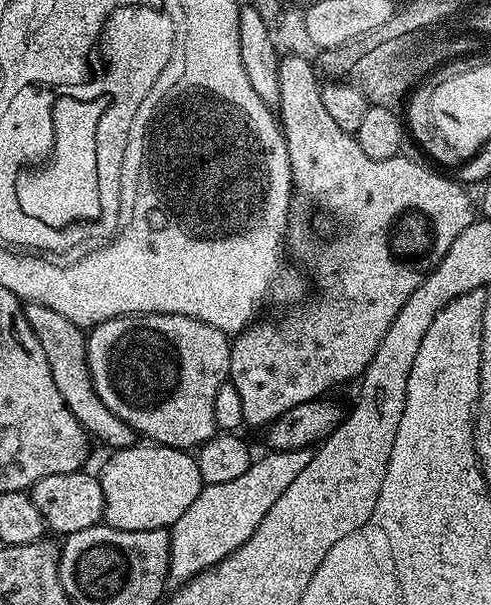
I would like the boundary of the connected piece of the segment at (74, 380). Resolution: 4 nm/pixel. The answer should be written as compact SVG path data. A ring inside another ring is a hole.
M37 303L25 304L24 316L27 317L31 328L34 329L35 336L42 344L43 353L46 354L46 359L50 364L55 387L62 394L67 407L74 413L75 419L84 427L89 436L106 443L111 450L133 446L136 441L133 428L102 404L93 387L88 369L87 336L83 328L63 317L54 307Z

